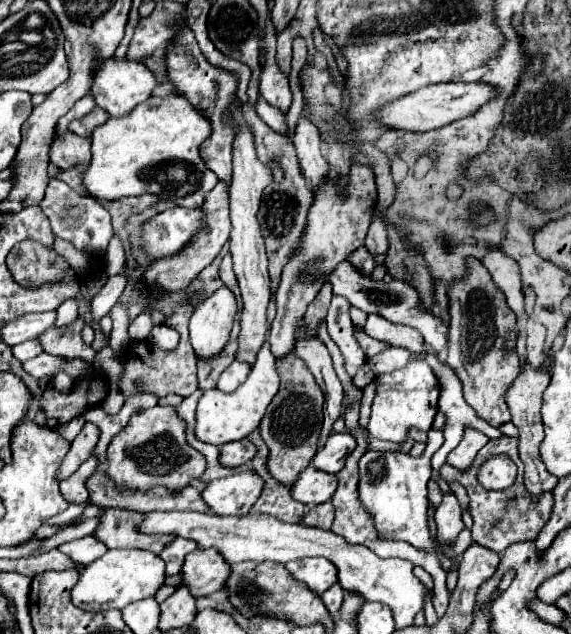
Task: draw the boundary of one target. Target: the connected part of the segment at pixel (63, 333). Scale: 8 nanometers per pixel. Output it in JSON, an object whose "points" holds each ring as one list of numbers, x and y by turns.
{"points":[[77,317,67,327,51,327,45,335,41,335,41,345,51,355,61,357,81,357,90,363,95,358,96,352,93,348,86,346,81,339,81,329,85,327,85,321]]}

